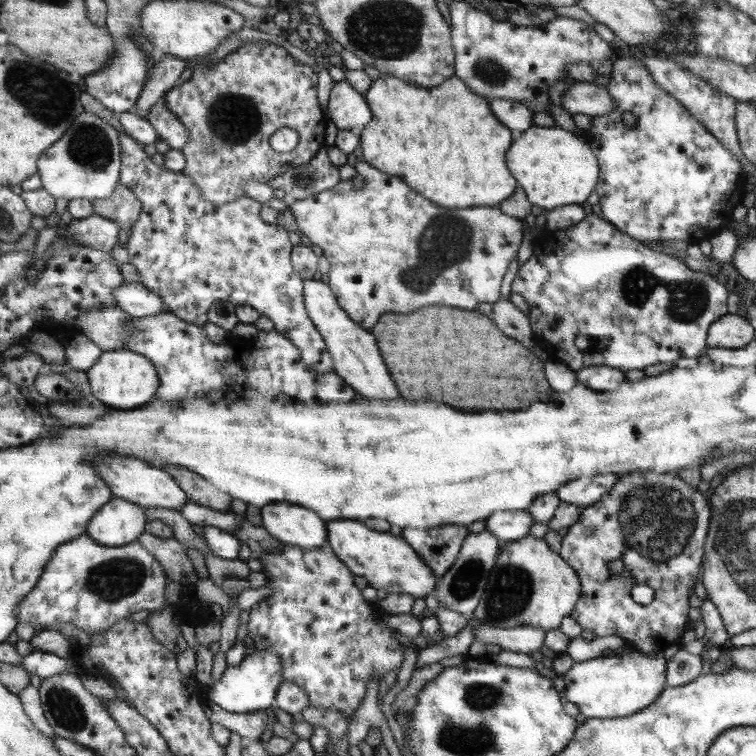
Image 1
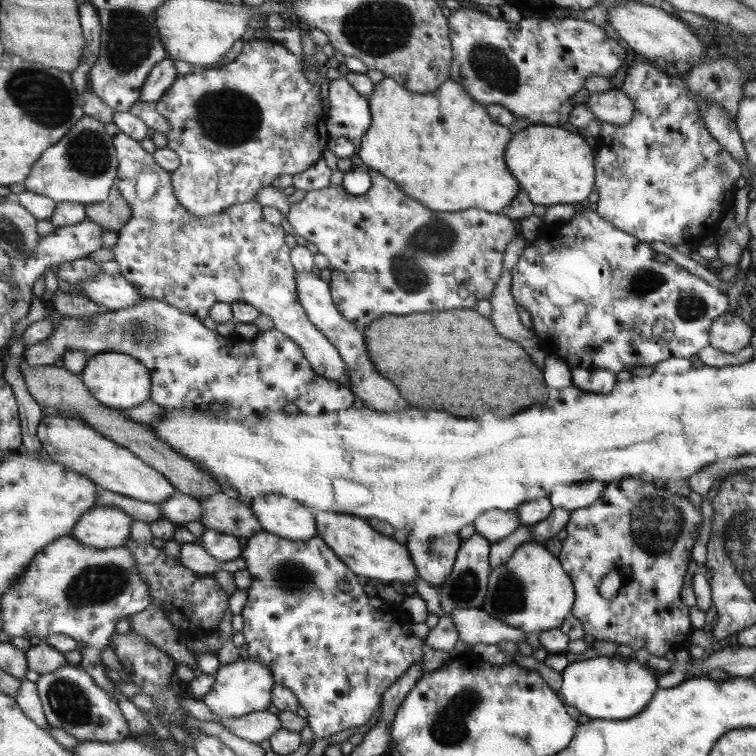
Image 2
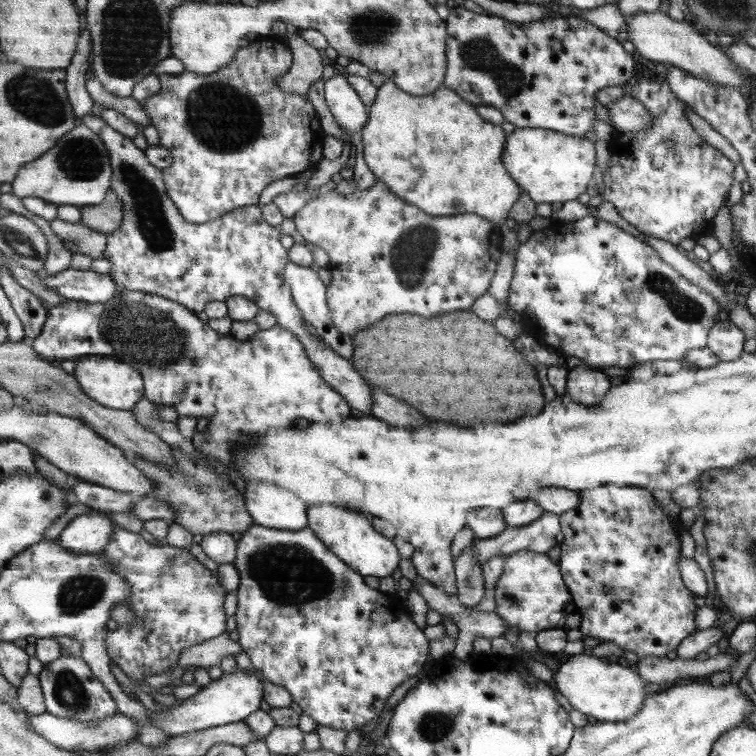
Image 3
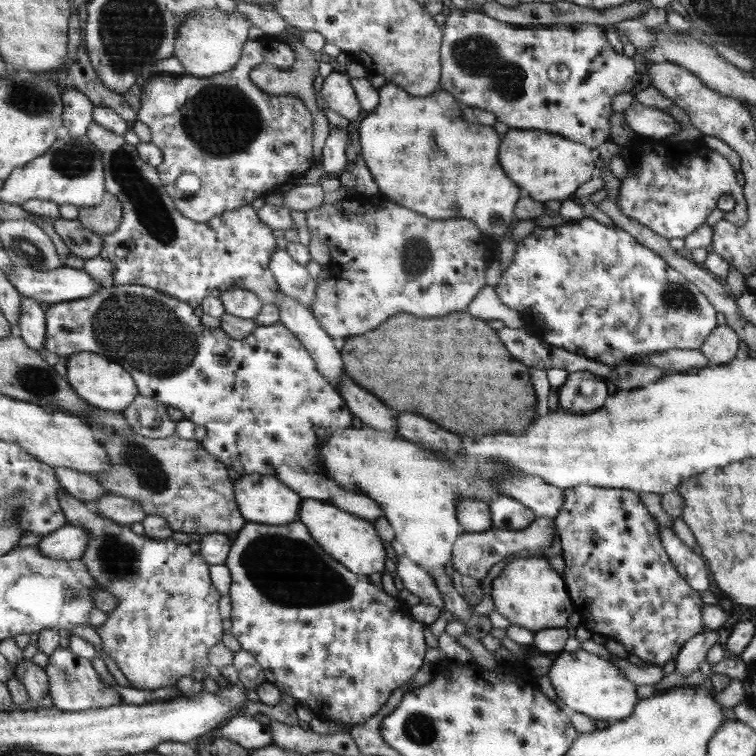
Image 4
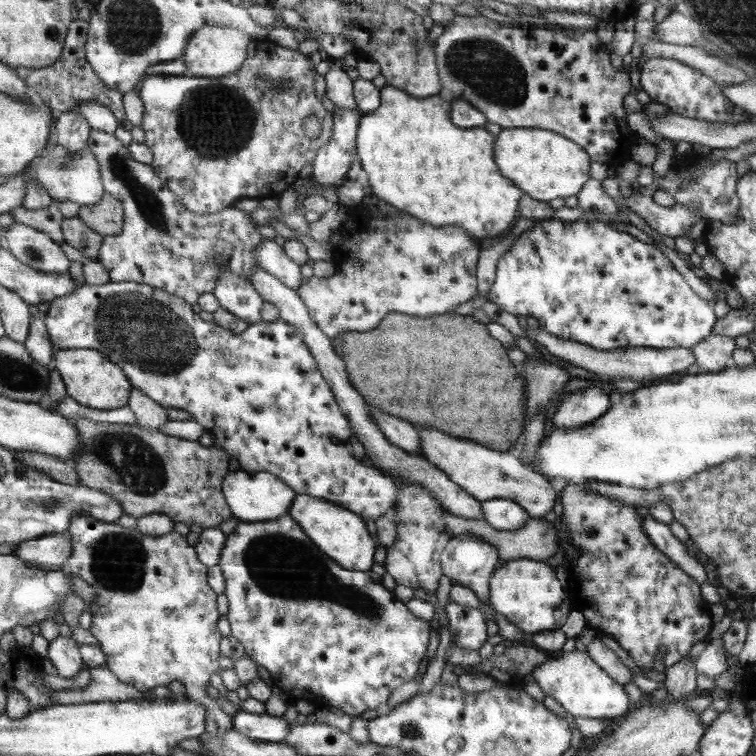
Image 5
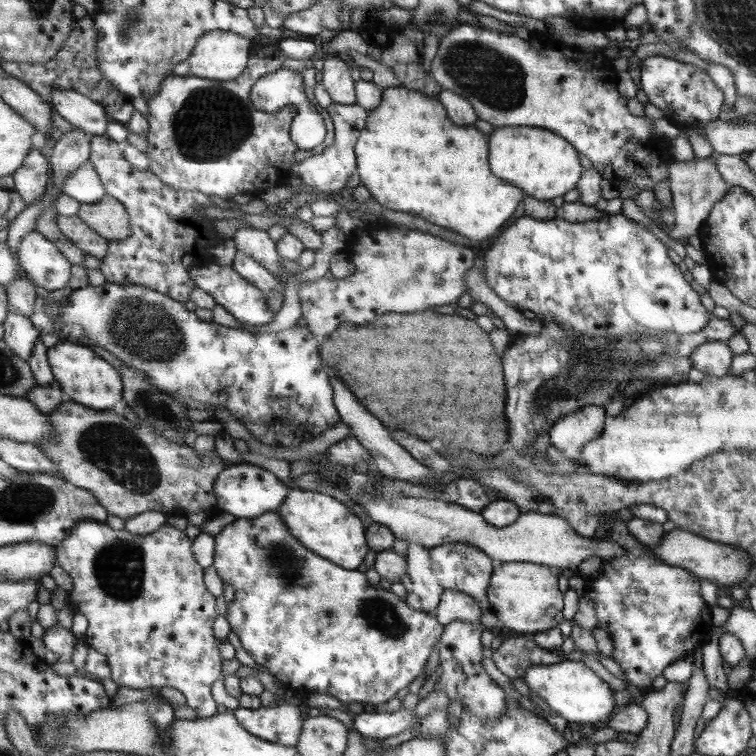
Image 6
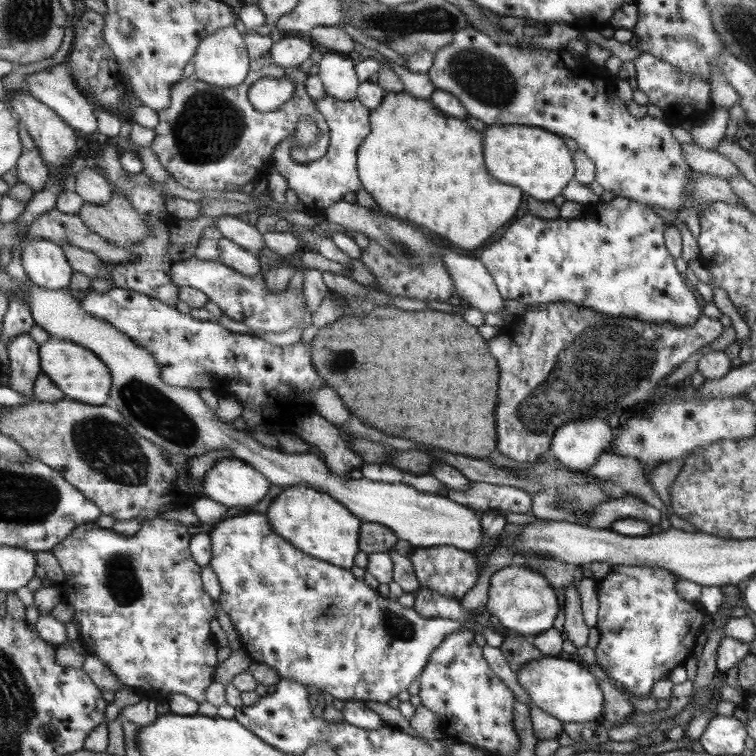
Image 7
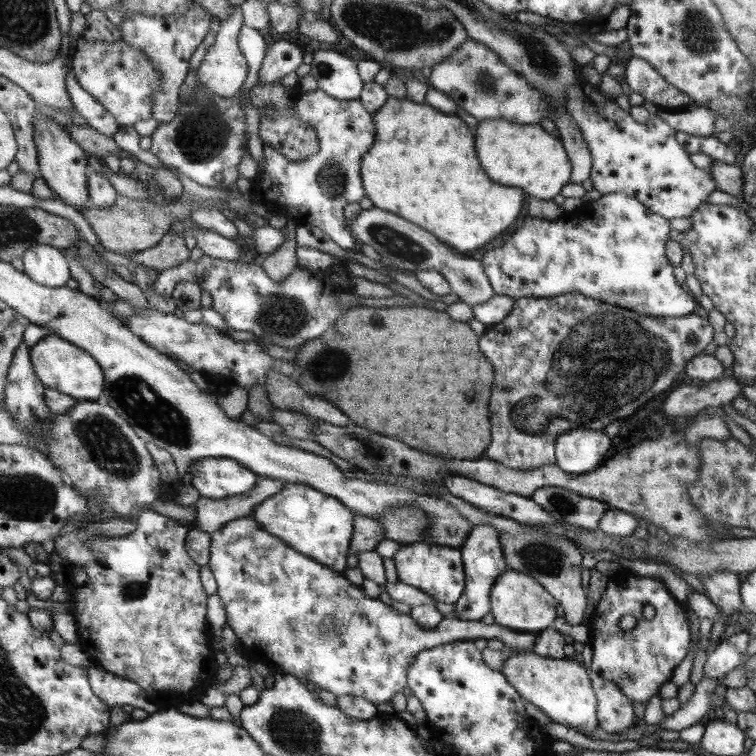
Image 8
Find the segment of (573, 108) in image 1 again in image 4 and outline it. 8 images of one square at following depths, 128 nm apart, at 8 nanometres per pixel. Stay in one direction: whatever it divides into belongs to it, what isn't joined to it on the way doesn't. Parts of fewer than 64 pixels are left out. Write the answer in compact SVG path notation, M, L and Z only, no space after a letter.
M635 99L622 114L625 125L636 137L657 140L680 131L679 124L667 114L666 110L642 106Z

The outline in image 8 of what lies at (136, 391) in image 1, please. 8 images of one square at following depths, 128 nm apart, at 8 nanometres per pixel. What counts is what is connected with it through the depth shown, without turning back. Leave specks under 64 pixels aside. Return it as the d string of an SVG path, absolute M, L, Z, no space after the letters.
M47 335L31 346L30 361L45 388L58 390L76 401L100 401L99 394L105 392L105 374L98 363L82 348L57 335Z

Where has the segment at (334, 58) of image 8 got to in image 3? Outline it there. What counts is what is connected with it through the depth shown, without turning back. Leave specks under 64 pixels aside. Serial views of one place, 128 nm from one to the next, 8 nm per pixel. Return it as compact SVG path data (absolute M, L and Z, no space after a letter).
M334 75L324 83L324 97L327 108L335 123L343 130L343 154L333 160L323 159L319 166L315 168L313 176L304 184L304 190L317 190L321 185L330 180L333 174L337 174L345 162L348 160L351 148L350 136L366 125L369 117L368 108L362 103L357 92L345 82L343 76Z

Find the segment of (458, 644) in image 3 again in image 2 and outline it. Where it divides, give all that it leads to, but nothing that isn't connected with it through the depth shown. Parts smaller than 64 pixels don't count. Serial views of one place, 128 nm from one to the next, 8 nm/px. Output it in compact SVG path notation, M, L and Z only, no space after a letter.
M456 609L449 612L450 620L458 633L458 640L467 645L497 645L502 641L517 644L525 641L525 633L503 624L480 609Z

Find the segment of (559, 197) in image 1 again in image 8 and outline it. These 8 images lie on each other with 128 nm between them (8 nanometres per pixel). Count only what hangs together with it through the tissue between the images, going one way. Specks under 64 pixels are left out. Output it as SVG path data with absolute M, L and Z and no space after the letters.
M483 120L477 123L475 130L475 150L479 150L479 162L483 162L483 170L495 178L495 182L503 186L515 186L527 192L528 196L533 196L539 200L551 201L554 196L561 192L561 188L569 183L569 172L573 164L569 164L569 156L565 154L560 140L555 140L545 132L541 125L511 124L505 120Z

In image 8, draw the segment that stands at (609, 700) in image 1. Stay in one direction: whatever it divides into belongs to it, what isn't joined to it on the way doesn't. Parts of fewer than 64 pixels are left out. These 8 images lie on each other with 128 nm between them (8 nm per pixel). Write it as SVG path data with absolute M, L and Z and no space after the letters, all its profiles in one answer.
M521 651L505 655L505 660L501 664L501 673L522 700L537 706L551 721L576 728L585 736L591 736L598 726L596 697L585 666L567 658L547 658L533 652Z

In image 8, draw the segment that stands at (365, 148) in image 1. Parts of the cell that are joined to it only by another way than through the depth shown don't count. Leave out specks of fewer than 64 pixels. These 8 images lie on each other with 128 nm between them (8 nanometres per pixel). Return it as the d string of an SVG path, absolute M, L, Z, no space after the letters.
M387 97L383 106L373 116L377 134L369 153L362 158L362 186L366 197L379 210L401 216L407 222L425 228L435 238L452 250L475 250L501 234L519 216L523 192L509 186L491 182L475 158L473 134L455 116L447 116L426 103L414 104L405 98Z

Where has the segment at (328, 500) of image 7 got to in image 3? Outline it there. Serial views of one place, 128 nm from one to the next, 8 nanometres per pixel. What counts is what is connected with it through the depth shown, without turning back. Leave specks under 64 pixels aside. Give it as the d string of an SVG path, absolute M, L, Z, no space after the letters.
M334 504L311 505L307 506L307 521L306 528L314 531L317 537L326 545L327 550L334 551L339 560L343 562L351 570L357 572L361 577L373 576L375 578L385 578L391 575L393 570L397 570L397 562L399 562L399 554L393 546L391 539L379 534L373 527L373 524L362 513L339 508Z

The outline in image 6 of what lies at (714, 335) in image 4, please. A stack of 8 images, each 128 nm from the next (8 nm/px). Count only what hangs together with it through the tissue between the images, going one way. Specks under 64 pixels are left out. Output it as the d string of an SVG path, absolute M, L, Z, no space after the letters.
M724 341L699 345L689 358L692 367L704 375L721 378L733 374L731 370L732 354Z

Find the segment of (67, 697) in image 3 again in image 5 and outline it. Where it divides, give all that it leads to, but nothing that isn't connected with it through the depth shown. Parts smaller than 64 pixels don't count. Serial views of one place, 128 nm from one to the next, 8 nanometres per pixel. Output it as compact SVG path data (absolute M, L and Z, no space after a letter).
M60 635L47 644L46 658L51 662L61 678L73 678L79 670L83 669L81 652L78 644L70 637L63 638Z

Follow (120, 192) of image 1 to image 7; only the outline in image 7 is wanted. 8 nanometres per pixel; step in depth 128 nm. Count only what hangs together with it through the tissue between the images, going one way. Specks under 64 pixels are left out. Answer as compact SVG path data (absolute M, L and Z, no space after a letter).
M113 193L105 205L82 203L77 216L108 243L126 249L147 237L150 228L123 194Z

